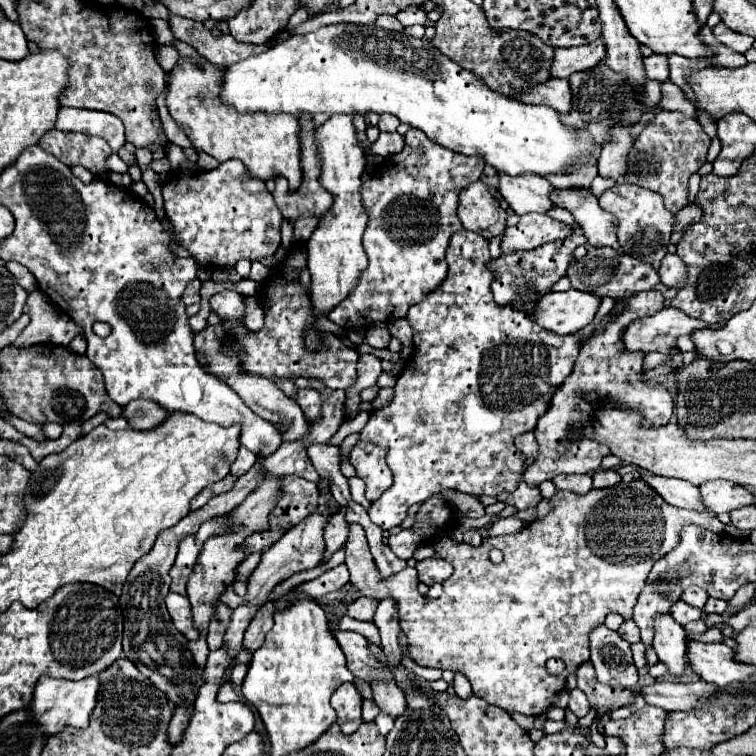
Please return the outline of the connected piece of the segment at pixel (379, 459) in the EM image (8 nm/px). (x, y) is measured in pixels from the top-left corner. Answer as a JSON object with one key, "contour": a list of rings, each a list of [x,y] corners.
{"contour":[[[358,442],[352,448],[350,464],[356,468],[356,476],[366,482],[366,498],[370,502],[392,486],[392,472],[386,464],[384,448],[370,442]]]}

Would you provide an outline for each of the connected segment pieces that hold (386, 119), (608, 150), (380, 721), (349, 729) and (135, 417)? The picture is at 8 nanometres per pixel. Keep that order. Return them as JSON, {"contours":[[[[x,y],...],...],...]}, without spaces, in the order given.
{"contours":[[[[384,114],[384,116],[380,116],[378,130],[380,130],[380,132],[396,132],[398,124],[400,124],[400,120],[396,120],[396,116],[388,116],[388,114]]],[[[614,126],[610,128],[610,142],[602,146],[600,150],[600,160],[598,160],[598,170],[606,178],[614,178],[616,182],[624,180],[626,172],[626,156],[634,144],[630,138],[630,128],[632,126]]],[[[380,712],[378,716],[376,716],[376,726],[380,728],[380,732],[382,732],[382,736],[386,736],[388,732],[390,732],[390,728],[394,726],[394,718],[390,716],[390,714],[386,714],[386,712]]],[[[342,684],[332,694],[332,708],[338,714],[338,726],[344,734],[356,732],[356,728],[362,724],[362,696],[354,684]]],[[[134,400],[124,406],[124,418],[132,430],[154,430],[168,418],[168,410],[150,400]]]]}

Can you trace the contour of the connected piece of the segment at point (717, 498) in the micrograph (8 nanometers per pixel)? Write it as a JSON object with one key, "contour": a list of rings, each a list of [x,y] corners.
{"contour":[[[716,480],[716,482],[704,482],[698,486],[702,504],[714,512],[732,512],[736,508],[748,506],[754,502],[754,496],[748,494],[748,490],[740,484],[732,484],[728,480]]]}

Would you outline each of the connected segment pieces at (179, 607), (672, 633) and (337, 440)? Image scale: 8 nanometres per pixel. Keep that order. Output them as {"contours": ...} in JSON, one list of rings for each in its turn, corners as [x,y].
{"contours":[[[[170,592],[166,596],[166,608],[170,612],[170,618],[172,618],[174,626],[188,640],[196,640],[198,638],[198,630],[194,628],[194,622],[192,622],[192,606],[190,606],[190,600],[186,596],[182,596],[182,594]]],[[[658,614],[654,618],[654,642],[658,658],[668,666],[670,676],[680,676],[686,668],[686,632],[672,620],[670,614]]],[[[360,412],[356,418],[346,420],[346,422],[338,428],[338,432],[330,438],[330,442],[328,442],[328,444],[332,444],[332,446],[340,446],[340,444],[342,444],[342,440],[344,440],[348,434],[360,432],[360,430],[366,426],[366,422],[368,422],[368,412]]]]}

